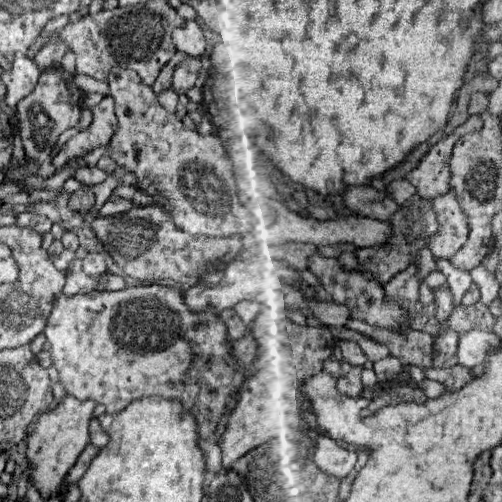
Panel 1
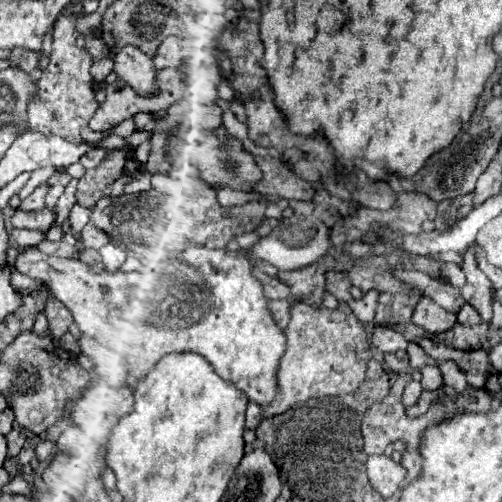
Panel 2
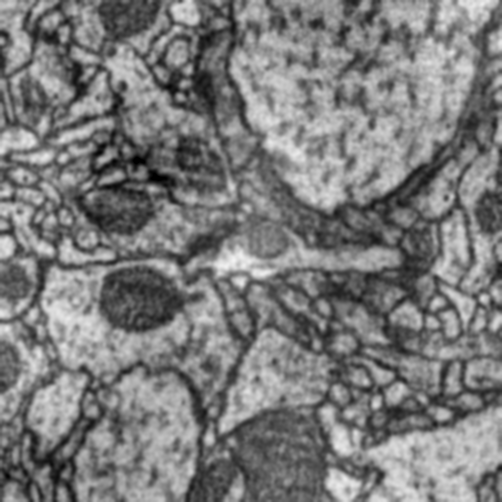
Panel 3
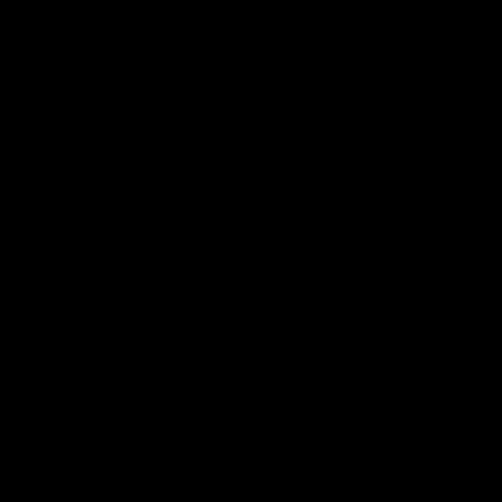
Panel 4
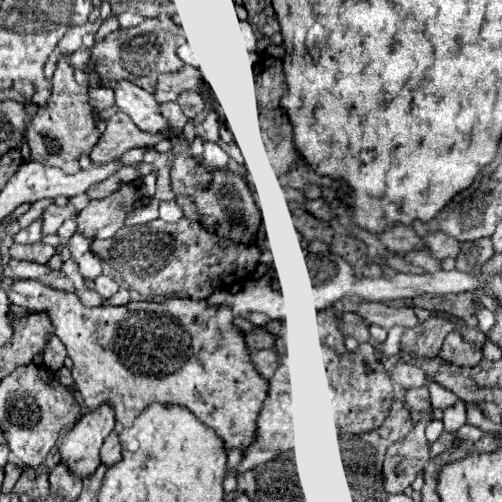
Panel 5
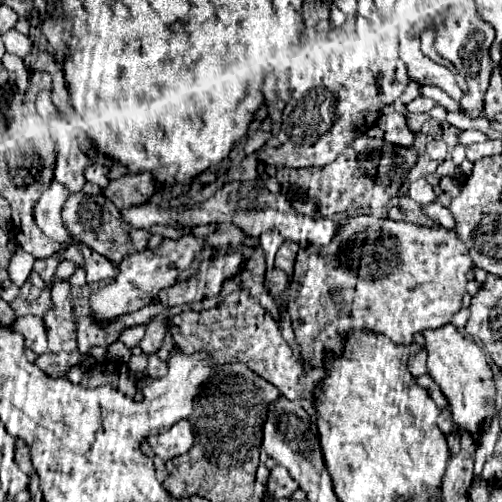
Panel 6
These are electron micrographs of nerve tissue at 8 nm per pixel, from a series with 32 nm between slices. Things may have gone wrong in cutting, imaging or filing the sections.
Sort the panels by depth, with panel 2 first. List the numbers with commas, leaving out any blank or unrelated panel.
2, 5, 3, 1, 6

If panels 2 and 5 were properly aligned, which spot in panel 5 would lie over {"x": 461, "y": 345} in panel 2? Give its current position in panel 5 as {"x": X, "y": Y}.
{"x": 486, "y": 383}

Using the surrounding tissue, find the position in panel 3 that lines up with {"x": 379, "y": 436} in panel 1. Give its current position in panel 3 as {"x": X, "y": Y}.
{"x": 385, "y": 462}

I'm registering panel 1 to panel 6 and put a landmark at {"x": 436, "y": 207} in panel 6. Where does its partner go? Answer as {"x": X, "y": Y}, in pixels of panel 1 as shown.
{"x": 79, "y": 278}

